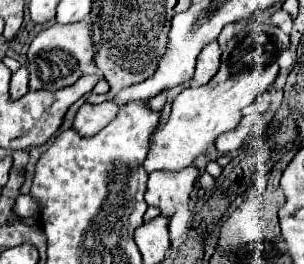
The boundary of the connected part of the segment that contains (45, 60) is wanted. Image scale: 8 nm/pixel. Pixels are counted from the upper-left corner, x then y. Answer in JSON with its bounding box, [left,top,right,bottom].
[28,21,94,91]

